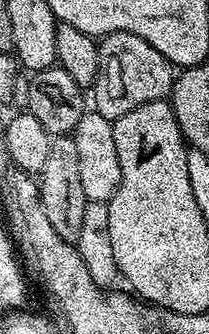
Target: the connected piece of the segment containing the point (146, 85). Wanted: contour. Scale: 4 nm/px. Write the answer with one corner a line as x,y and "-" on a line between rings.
114,32
111,36
101,37
98,45
100,66
92,85
94,92
93,111
99,112
112,122
119,120
128,110
144,106
144,102
166,100
176,79
175,65
160,54
144,38
131,32

